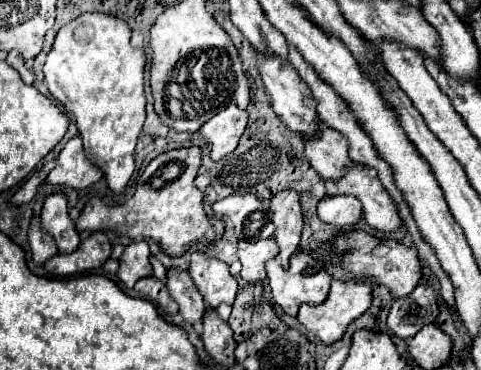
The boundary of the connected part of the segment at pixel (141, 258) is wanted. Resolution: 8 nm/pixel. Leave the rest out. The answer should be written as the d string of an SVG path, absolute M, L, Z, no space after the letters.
M135 241L129 247L125 247L125 253L119 259L119 271L117 277L131 289L139 279L151 277L153 269L149 263L149 245L145 241Z

